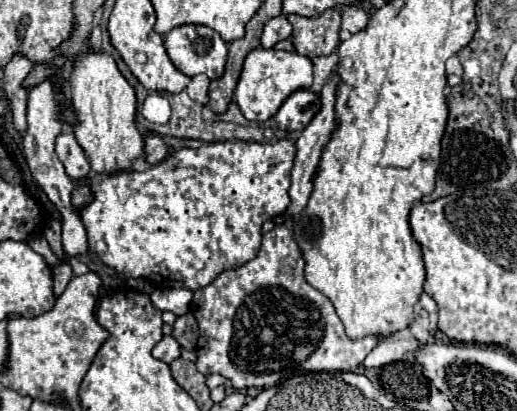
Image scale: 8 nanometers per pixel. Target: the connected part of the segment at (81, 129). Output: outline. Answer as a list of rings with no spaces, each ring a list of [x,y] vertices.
[[[93,50],[75,56],[69,74],[69,90],[79,120],[75,126],[75,138],[85,150],[91,170],[95,174],[119,174],[131,170],[133,162],[143,154],[145,142],[135,124],[135,90],[119,72],[113,56]]]

